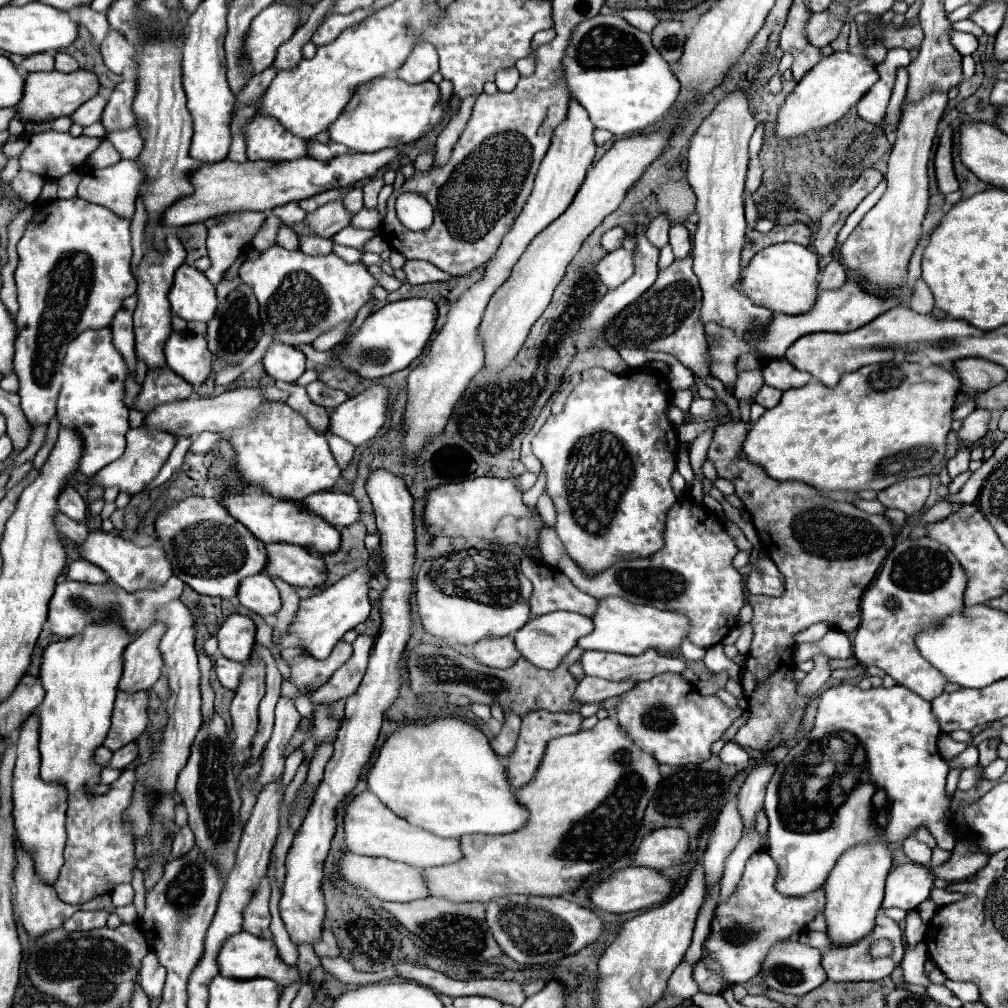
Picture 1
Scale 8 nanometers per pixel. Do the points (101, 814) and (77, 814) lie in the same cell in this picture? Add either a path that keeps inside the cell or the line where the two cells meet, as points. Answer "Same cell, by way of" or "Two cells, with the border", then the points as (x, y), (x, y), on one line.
Same cell, by way of (89, 813)

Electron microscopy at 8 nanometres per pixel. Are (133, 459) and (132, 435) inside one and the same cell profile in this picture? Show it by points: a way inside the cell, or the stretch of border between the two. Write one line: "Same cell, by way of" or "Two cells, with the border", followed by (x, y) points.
Same cell, by way of (137, 448)

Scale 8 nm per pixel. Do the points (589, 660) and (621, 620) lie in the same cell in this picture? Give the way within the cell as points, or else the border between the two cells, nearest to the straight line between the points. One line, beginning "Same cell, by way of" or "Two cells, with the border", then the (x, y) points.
Two cells, with the border (584, 651), (603, 651), (638, 656), (648, 651), (648, 649), (655, 649), (658, 650), (658, 653), (668, 654)

